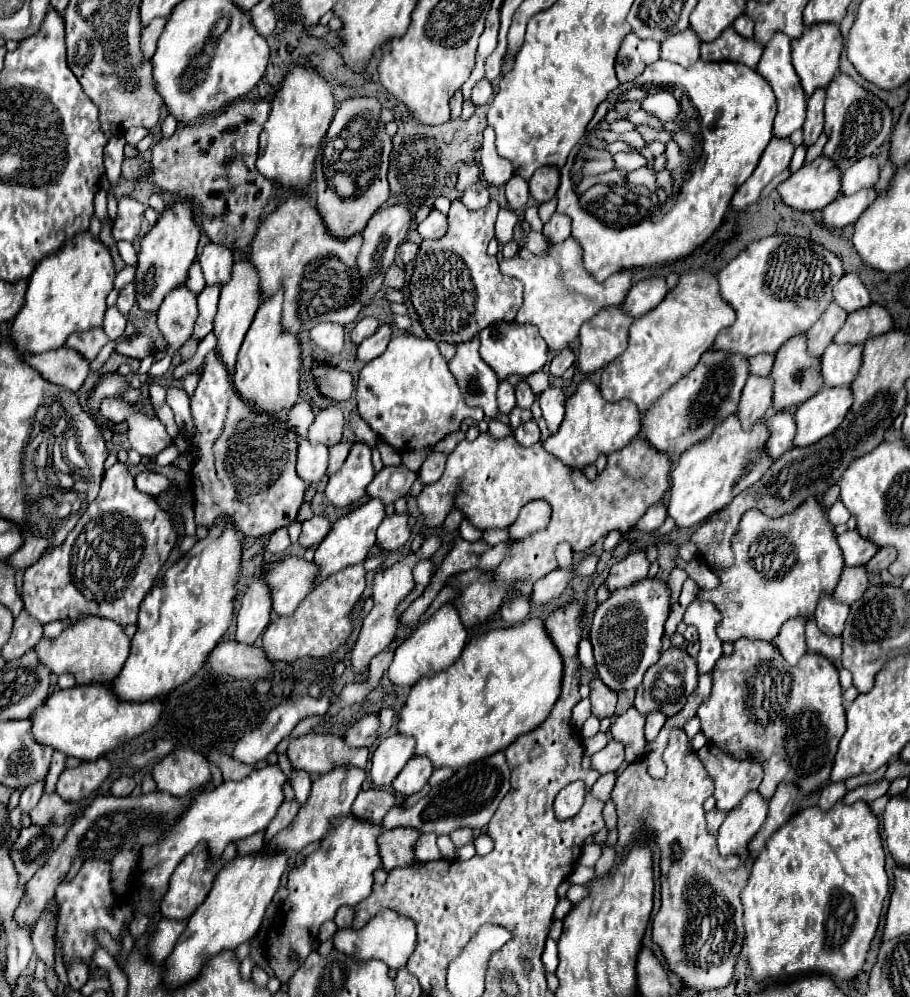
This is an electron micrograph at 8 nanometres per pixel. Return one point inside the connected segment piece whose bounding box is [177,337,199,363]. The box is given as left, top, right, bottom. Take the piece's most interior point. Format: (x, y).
(186, 352)

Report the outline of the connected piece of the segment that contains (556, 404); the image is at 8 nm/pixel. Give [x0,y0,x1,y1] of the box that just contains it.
[539,387,565,435]

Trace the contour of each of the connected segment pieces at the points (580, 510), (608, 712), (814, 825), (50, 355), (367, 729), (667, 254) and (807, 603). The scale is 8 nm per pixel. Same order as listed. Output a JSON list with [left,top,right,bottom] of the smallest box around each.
[[417,433,673,627],[589,677,617,719],[741,801,887,981],[27,347,91,391],[343,715,379,747],[557,61,775,281],[697,497,843,641]]

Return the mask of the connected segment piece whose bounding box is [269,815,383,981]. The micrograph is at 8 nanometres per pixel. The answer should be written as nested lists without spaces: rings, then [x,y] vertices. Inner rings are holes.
[[[343,815],[331,821],[329,831],[321,839],[317,851],[313,851],[299,867],[289,873],[289,897],[279,909],[279,939],[271,943],[271,965],[275,977],[287,981],[311,953],[311,945],[319,933],[321,923],[335,917],[341,905],[357,905],[373,887],[373,873],[381,867],[379,857],[379,833],[381,825]],[[295,949],[297,959],[289,961],[289,951]]]

